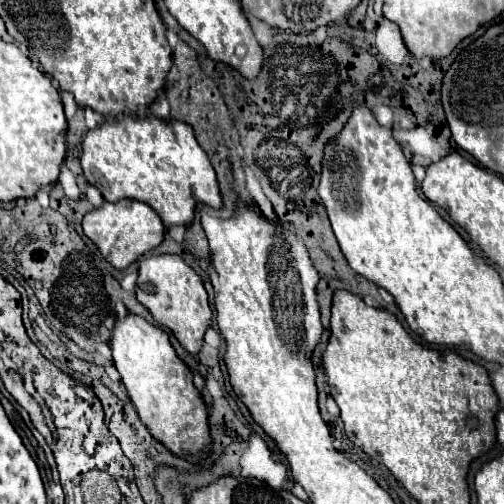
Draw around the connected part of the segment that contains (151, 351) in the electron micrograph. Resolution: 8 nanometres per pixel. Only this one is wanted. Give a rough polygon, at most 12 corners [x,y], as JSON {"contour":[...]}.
{"contour":[[116,318],[110,348],[152,436],[210,444],[208,408],[164,330]]}

